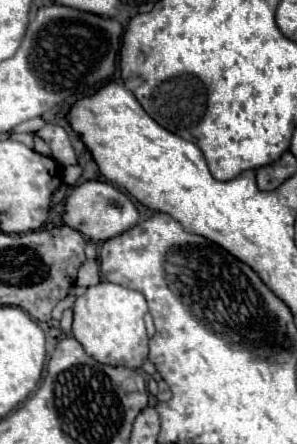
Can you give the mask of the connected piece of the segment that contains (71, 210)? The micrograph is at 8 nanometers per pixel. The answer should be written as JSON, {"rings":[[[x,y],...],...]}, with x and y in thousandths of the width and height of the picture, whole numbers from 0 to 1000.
{"rings":[[[283,408],[242,426],[242,435],[222,444],[215,457],[215,484],[209,502],[269,520],[276,529],[303,534],[310,543],[357,543],[377,538],[444,507],[465,502],[465,475],[438,444],[424,444],[411,430],[397,430],[384,417],[350,408]]]}

